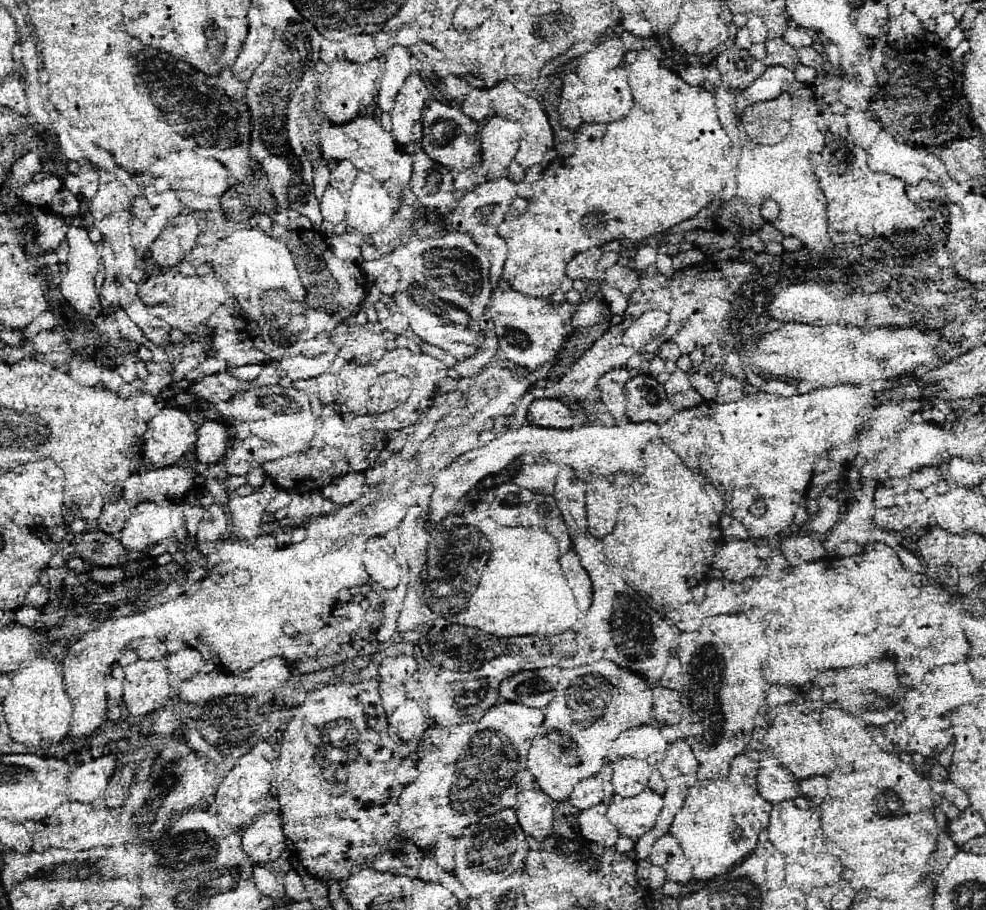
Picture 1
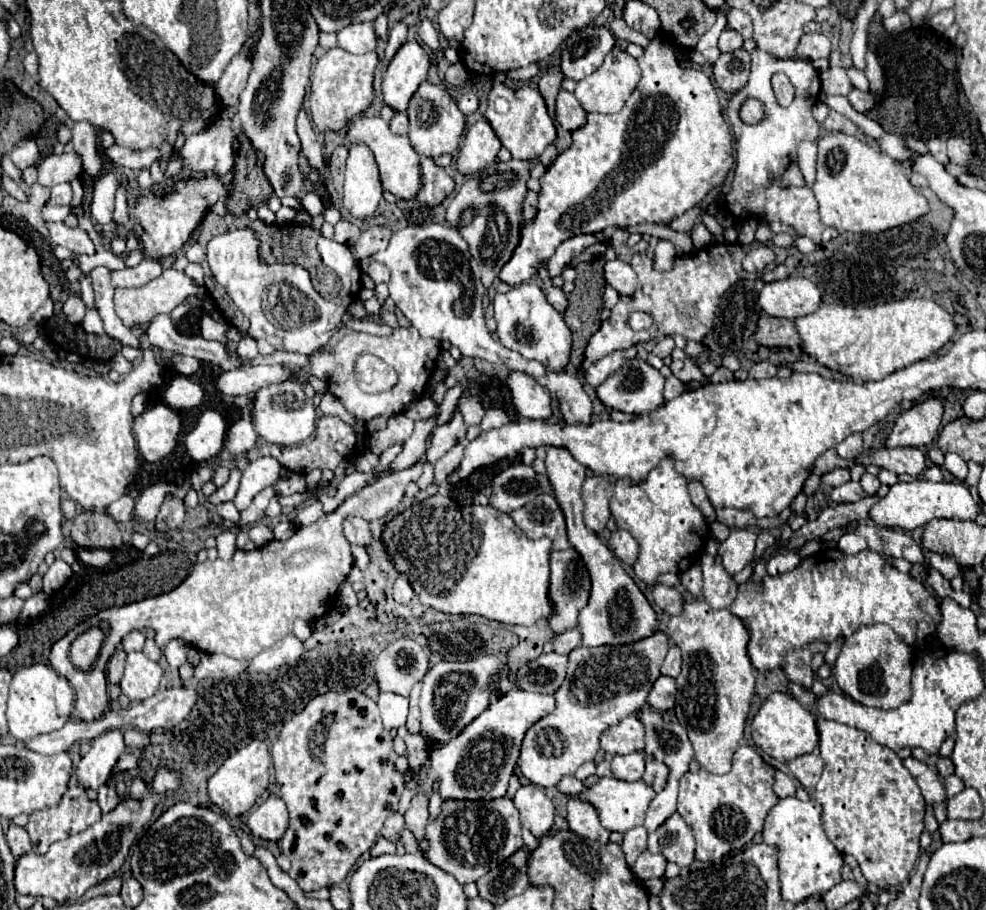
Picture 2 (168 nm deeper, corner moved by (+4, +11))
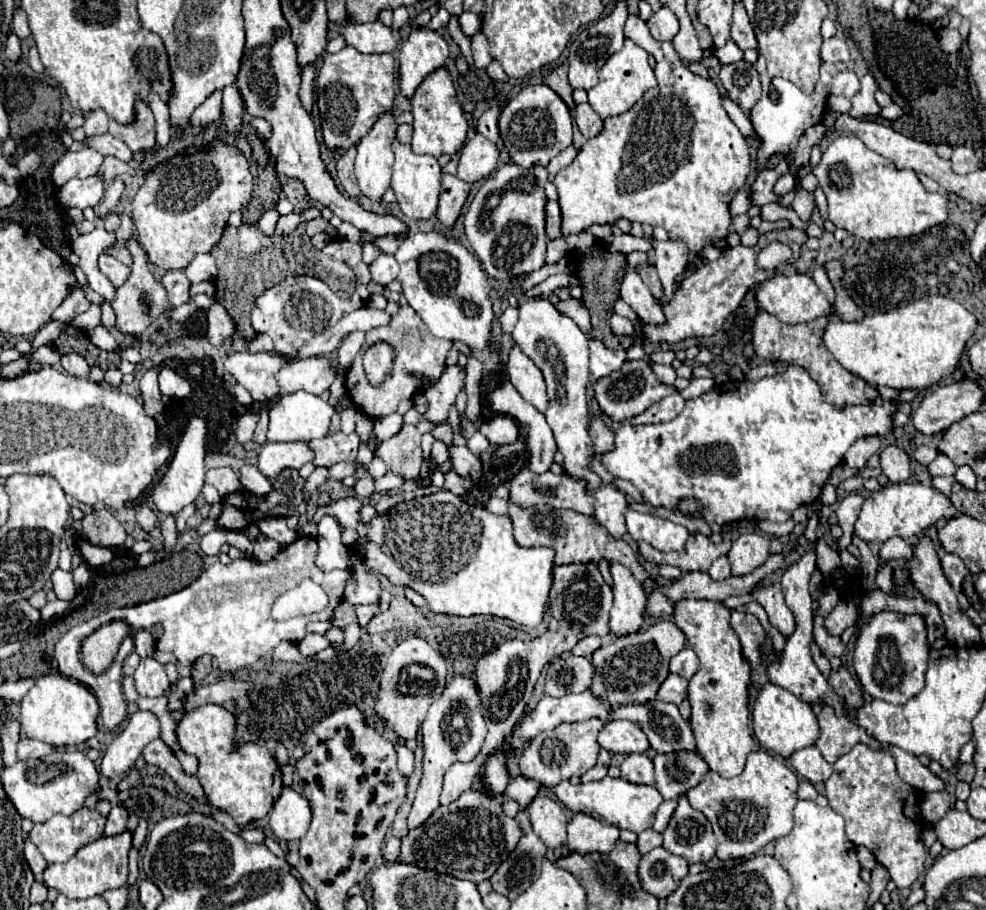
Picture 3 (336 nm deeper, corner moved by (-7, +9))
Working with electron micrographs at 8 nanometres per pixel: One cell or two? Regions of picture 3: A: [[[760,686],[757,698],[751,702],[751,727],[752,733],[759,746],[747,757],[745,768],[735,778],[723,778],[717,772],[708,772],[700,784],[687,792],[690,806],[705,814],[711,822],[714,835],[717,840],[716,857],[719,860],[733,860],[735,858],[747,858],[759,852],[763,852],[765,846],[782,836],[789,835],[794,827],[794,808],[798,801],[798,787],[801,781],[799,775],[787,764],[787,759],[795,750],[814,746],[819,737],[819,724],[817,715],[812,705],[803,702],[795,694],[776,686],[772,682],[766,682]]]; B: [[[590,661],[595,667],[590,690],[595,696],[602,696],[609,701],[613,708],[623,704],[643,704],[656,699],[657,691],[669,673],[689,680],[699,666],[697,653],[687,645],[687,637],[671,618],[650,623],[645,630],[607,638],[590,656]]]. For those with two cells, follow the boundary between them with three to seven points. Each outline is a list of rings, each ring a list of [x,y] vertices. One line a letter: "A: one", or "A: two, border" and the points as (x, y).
A: two, border (758, 747), (772, 753), (786, 759)
B: two, border (686, 644), (670, 658), (668, 664), (670, 672)

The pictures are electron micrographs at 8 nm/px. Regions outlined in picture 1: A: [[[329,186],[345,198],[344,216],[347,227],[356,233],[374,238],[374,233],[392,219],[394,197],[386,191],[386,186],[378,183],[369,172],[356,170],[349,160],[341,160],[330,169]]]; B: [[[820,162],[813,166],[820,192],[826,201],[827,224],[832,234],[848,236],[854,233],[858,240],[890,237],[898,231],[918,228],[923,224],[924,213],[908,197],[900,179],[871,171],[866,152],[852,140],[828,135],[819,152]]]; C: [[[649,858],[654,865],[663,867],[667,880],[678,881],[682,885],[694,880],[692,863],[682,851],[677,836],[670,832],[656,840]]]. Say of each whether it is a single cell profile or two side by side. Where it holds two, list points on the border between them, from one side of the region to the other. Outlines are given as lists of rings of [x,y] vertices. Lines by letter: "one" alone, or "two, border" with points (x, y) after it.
A: two, border (358, 170), (351, 184), (346, 198)
B: one
C: one

